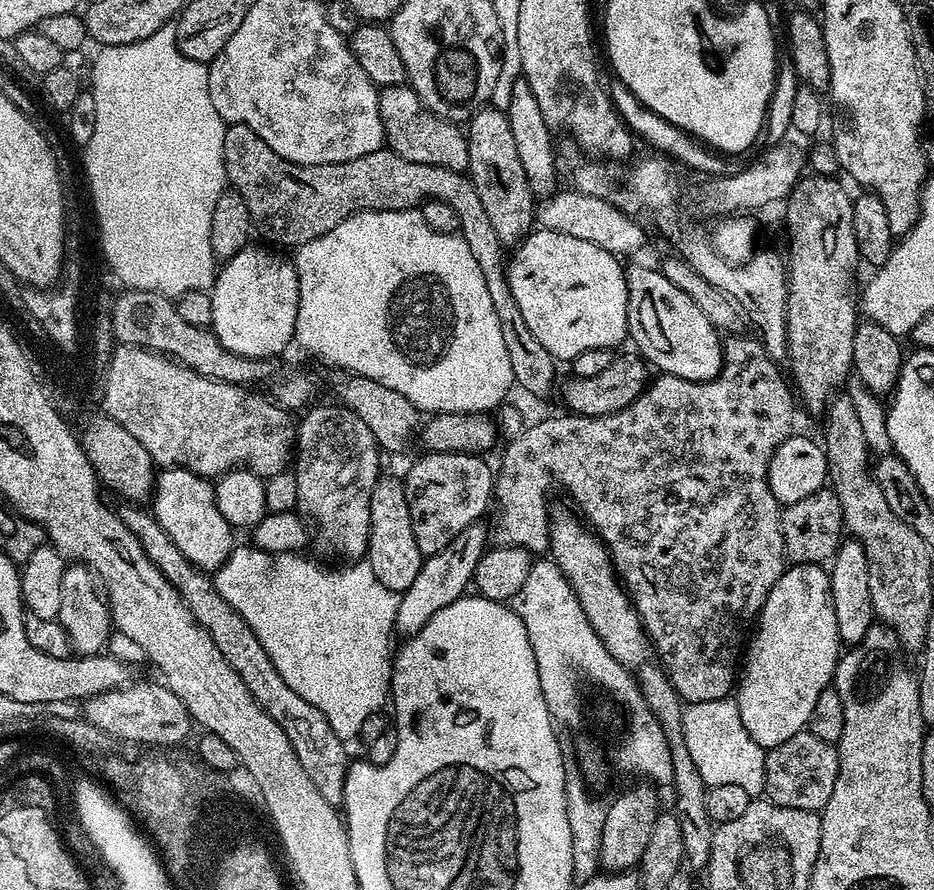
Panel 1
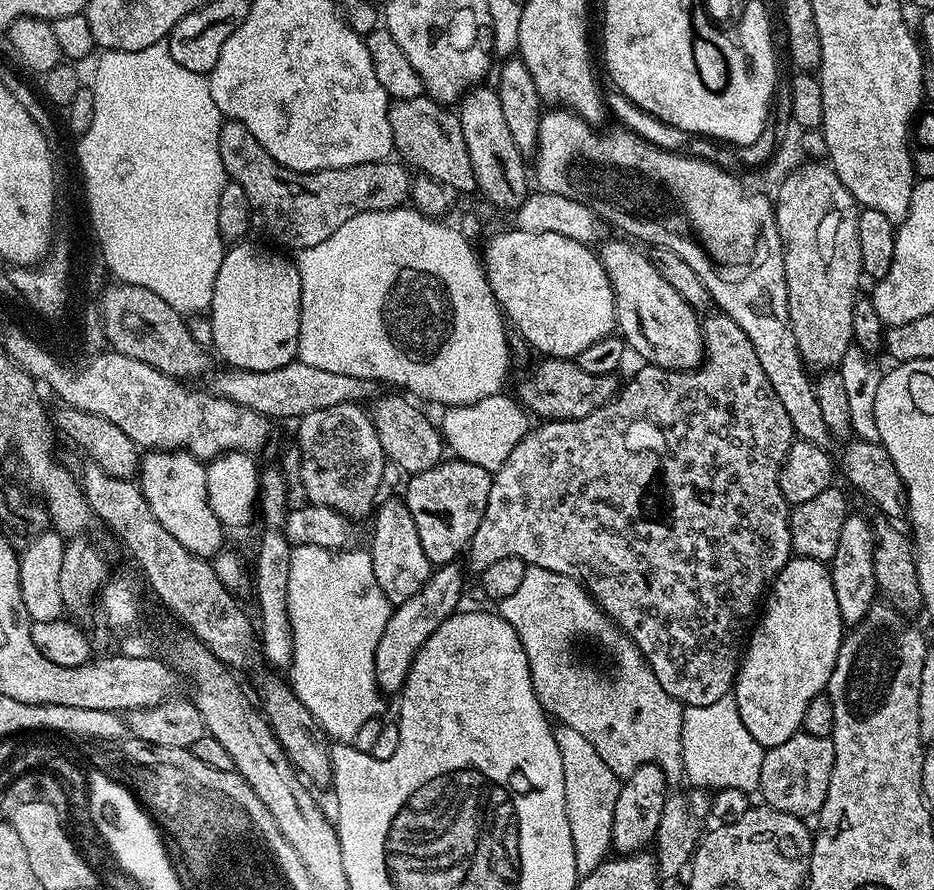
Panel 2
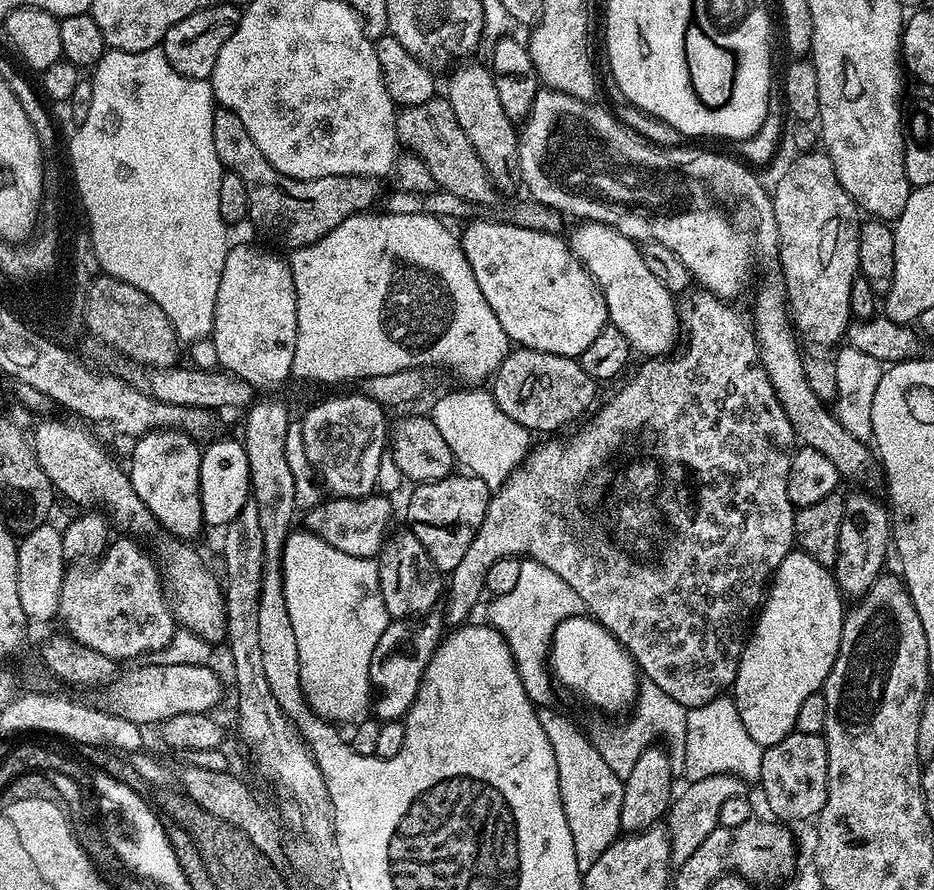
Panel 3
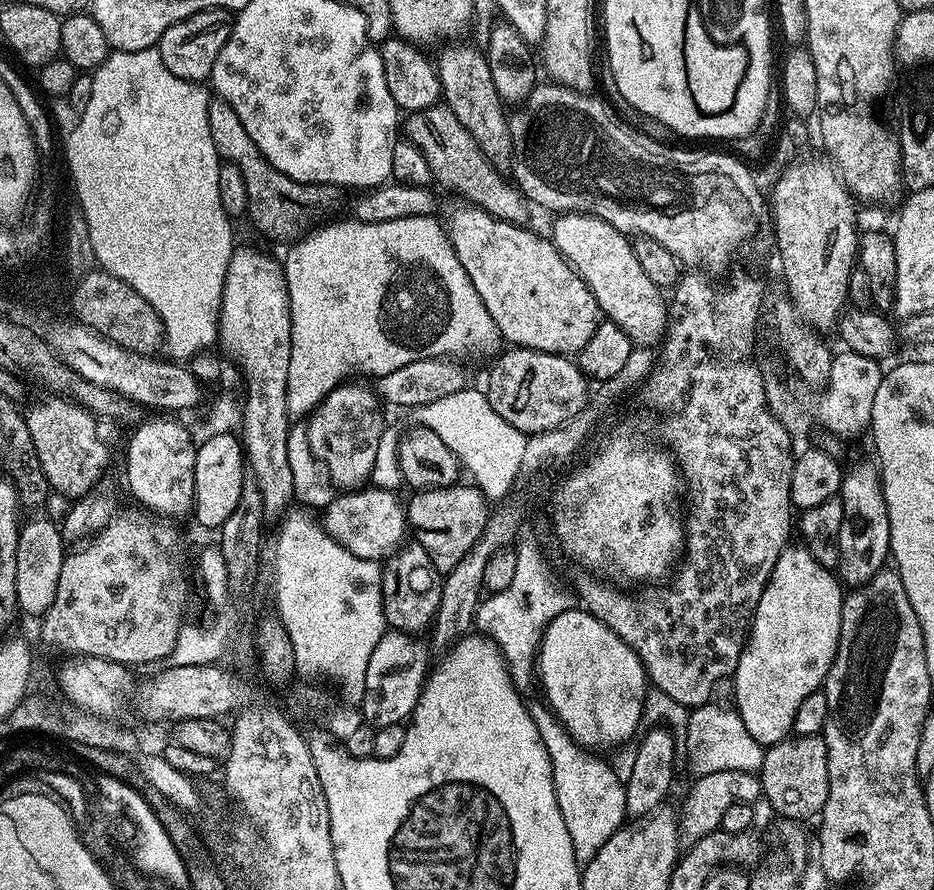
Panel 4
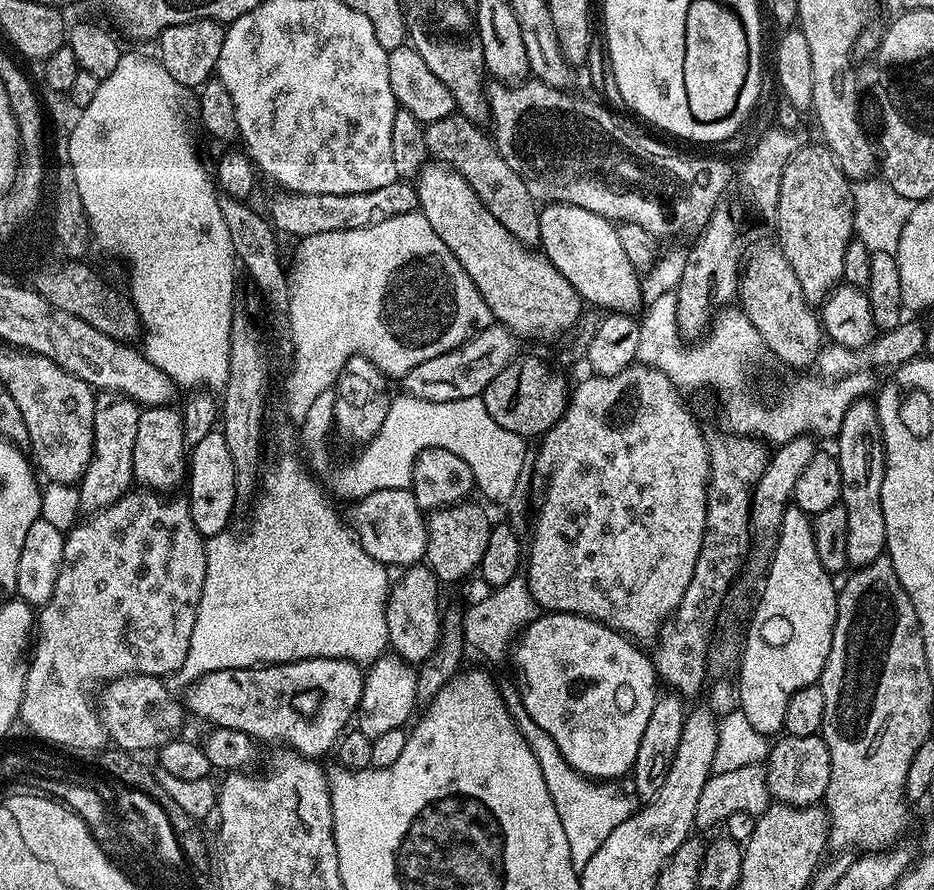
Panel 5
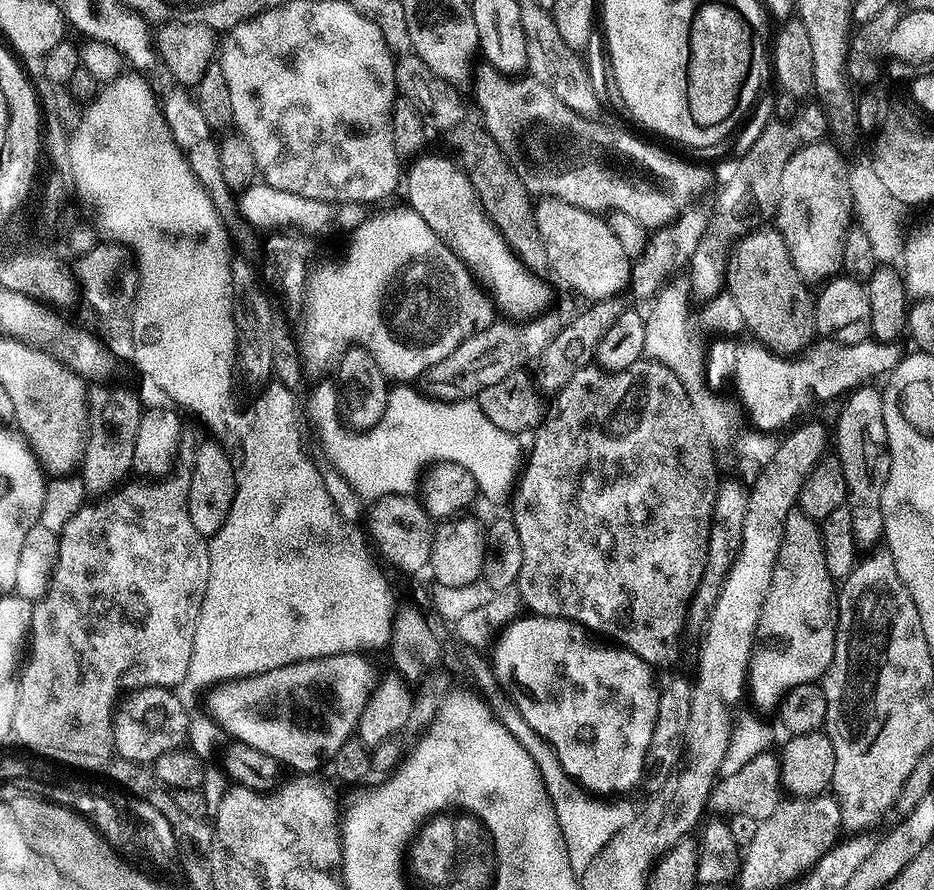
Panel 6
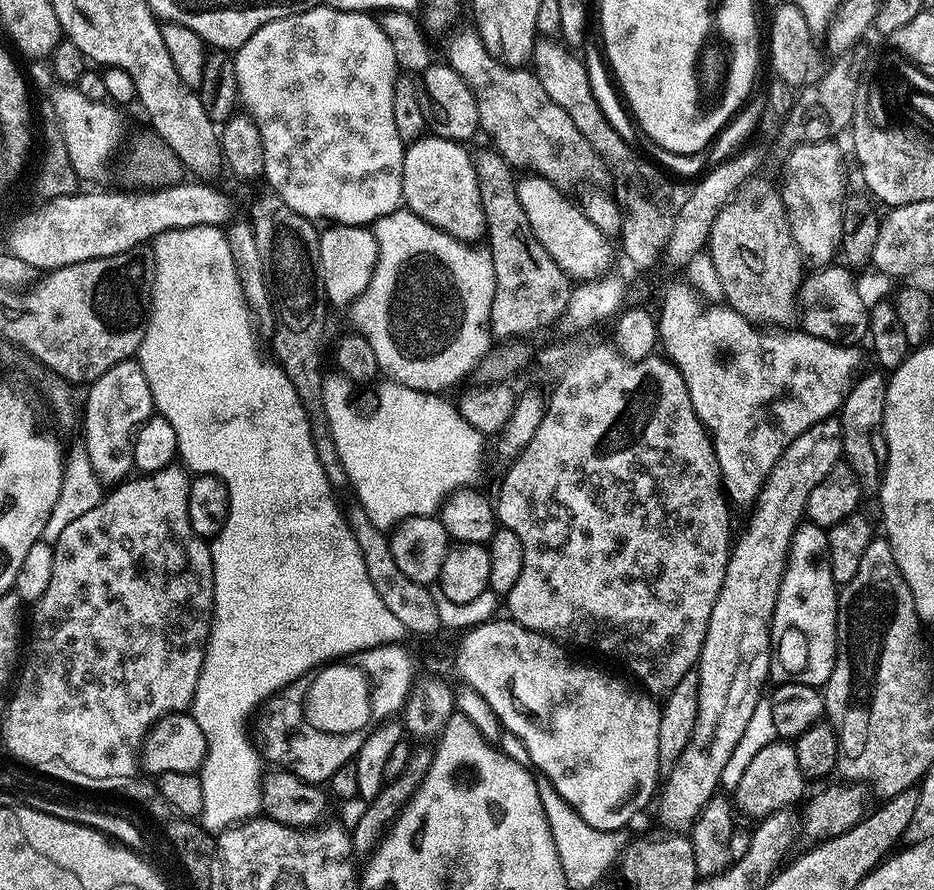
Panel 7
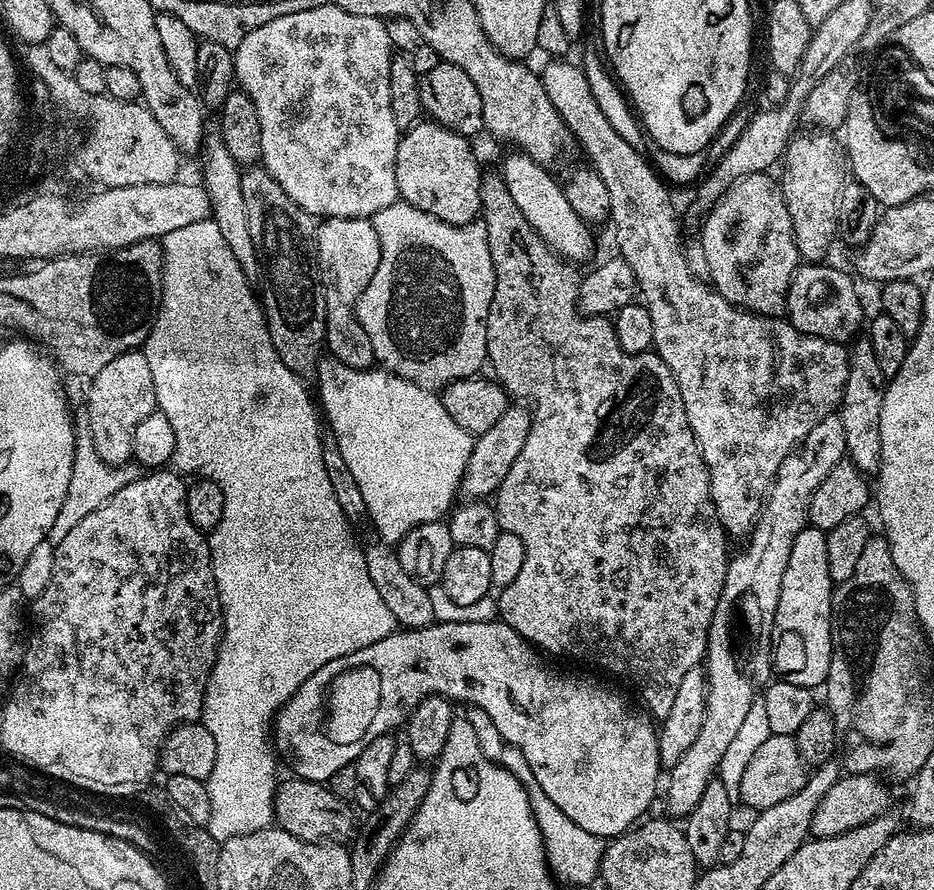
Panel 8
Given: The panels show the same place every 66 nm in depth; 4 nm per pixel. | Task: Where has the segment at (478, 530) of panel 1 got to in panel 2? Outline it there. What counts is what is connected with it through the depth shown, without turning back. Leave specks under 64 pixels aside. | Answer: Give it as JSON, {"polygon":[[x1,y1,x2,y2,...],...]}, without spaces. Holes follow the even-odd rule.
{"polygon":[[453,562,433,567,422,590,418,590,414,598,406,598,406,602,393,607,392,617,386,622,386,630,382,638,378,638,378,650,374,658,376,683,381,693,399,693,426,638,430,638,430,634,434,634,434,630,438,630,438,626,442,626,442,622,446,622,446,618,450,618,461,607,460,595,464,592,465,569,460,569,458,565,459,563]]}

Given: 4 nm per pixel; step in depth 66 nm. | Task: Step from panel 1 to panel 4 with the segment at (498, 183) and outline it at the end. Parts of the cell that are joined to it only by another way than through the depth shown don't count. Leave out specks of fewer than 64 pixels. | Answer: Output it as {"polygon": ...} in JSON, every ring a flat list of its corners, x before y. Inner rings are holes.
{"polygon":[[464,44,457,48,444,48,440,57,434,60,434,69,440,80,443,103,454,110,454,118,458,118,458,122,462,122,466,130,470,130,474,142,478,142,491,164,501,170,511,169,512,135,508,129,506,105,500,99,498,90,494,90,494,78,490,78,487,55,481,49,479,52]]}

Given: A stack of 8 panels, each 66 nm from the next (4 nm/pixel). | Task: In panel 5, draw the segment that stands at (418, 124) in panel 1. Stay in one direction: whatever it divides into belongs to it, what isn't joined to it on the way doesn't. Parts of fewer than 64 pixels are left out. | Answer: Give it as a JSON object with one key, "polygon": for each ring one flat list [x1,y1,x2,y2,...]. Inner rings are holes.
{"polygon":[[454,114,442,118,438,122,427,125,424,138,428,147,428,155,433,161,448,165,466,182,470,182,470,190,482,198,482,206,506,226,506,230,525,246,536,246,540,242,540,208,538,202,526,190,526,182,510,170,506,158,496,148,496,142,481,125,473,124,465,116]]}

